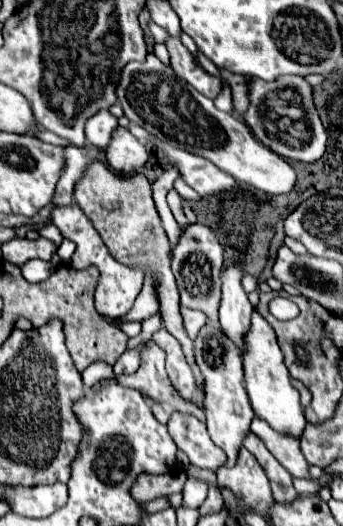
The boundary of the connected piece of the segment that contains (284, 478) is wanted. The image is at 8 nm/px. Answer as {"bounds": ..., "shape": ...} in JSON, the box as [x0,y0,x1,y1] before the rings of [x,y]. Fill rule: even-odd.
{"bounds":[244,434,298,504],"shape":[[[248,434],[244,440],[244,448],[248,448],[256,456],[260,466],[266,470],[270,484],[272,484],[274,500],[282,502],[282,504],[294,502],[294,496],[298,496],[298,494],[292,486],[292,476],[288,474],[288,470],[284,466],[280,466],[276,462],[276,458],[270,454],[270,450],[264,446],[264,442],[256,434]]]}

